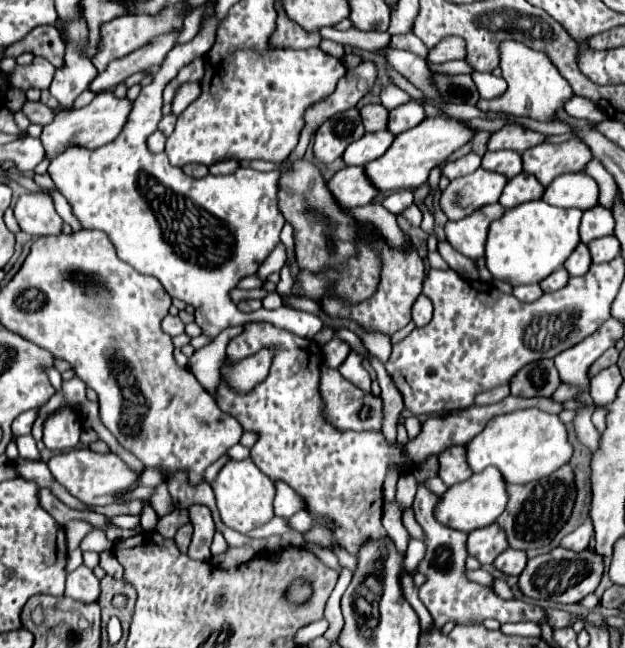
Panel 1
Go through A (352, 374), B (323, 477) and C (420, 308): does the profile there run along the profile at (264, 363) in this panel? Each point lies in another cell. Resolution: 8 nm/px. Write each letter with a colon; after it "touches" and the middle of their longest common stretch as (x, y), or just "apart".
A: apart
B: touches (246, 357)
C: apart

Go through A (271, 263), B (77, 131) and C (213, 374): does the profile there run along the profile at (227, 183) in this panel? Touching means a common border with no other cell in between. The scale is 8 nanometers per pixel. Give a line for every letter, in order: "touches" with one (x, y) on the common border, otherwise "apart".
A: touches (267, 256)
B: touches (101, 146)
C: touches (225, 328)

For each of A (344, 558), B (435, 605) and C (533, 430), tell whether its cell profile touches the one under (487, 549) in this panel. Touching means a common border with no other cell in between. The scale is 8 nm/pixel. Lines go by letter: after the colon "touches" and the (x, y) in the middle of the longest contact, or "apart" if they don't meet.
A: apart
B: touches (466, 544)
C: apart

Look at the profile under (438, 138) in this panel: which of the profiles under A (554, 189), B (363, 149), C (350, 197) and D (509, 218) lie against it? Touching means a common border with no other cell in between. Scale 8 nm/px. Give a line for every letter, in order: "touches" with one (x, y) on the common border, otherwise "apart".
A: apart
B: touches (383, 154)
C: touches (370, 181)
D: apart

